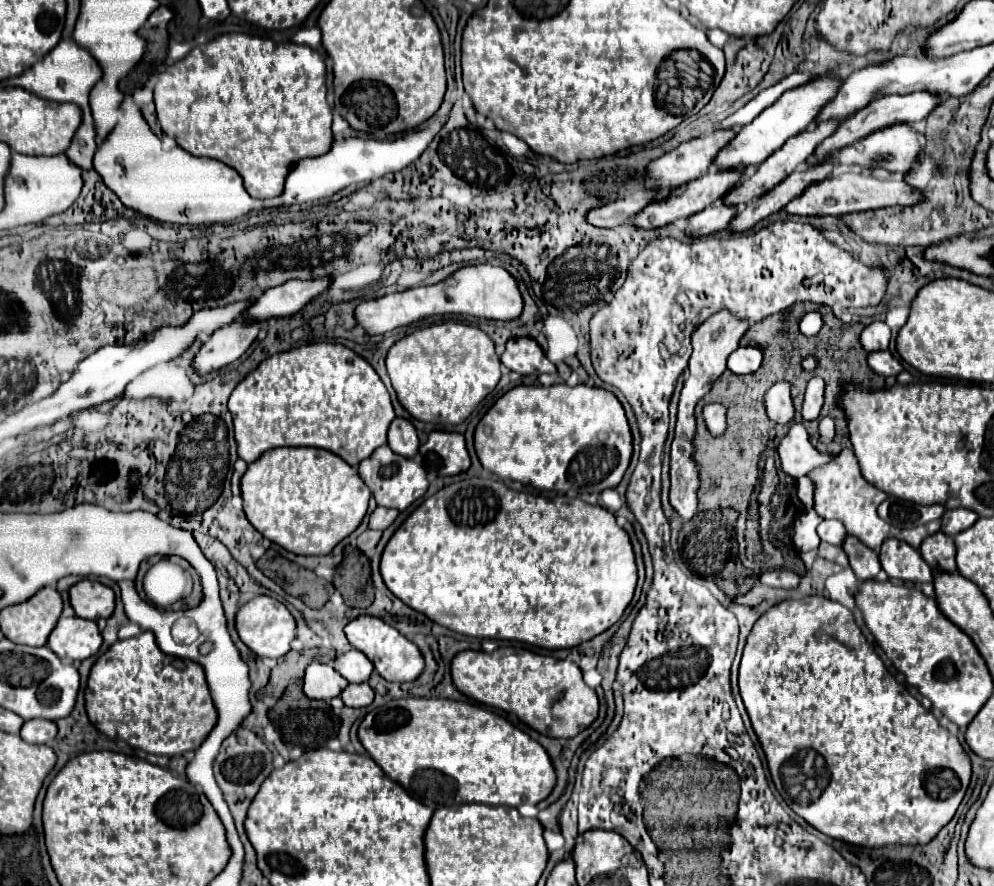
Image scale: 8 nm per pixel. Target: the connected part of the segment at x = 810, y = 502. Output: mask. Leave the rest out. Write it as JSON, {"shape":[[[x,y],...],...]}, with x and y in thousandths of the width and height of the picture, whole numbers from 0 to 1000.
{"shape":[[[813,537],[803,542],[803,562],[809,571],[819,571],[819,544]]]}

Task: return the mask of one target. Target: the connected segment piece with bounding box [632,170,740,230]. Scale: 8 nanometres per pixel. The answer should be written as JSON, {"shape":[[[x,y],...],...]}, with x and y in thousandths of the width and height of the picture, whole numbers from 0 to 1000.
{"shape":[[[712,192],[704,201],[700,201],[696,205],[690,205],[688,210],[682,210],[680,214],[674,214],[672,221],[654,228],[650,235],[646,235],[636,246],[636,255],[646,257],[646,260],[656,260],[656,257],[666,257],[670,253],[676,253],[684,246],[692,246],[692,244],[708,237],[716,228],[724,226],[738,208],[742,208],[742,203],[744,203],[744,194],[718,194],[718,192]]]}

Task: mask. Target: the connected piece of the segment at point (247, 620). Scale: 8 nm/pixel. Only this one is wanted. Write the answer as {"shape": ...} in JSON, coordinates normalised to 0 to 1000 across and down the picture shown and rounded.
{"shape":[[[260,673],[245,682],[237,693],[237,711],[243,725],[260,740],[286,743],[292,736],[292,727],[298,720],[298,700],[290,686],[272,673]]]}

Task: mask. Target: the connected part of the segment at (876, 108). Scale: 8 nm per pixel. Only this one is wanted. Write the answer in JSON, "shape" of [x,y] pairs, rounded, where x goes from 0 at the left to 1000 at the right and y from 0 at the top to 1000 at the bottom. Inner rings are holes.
{"shape":[[[918,104],[918,106],[911,106],[911,108],[889,108],[889,111],[881,111],[871,122],[863,124],[857,133],[851,133],[849,138],[845,138],[845,142],[841,144],[841,151],[837,151],[837,156],[831,156],[827,160],[827,165],[823,165],[819,169],[819,176],[817,176],[819,181],[815,183],[815,187],[821,185],[821,183],[827,183],[829,178],[833,178],[833,174],[839,174],[841,169],[845,169],[845,165],[855,165],[857,160],[863,160],[865,156],[871,156],[873,151],[879,151],[881,147],[889,147],[889,142],[897,142],[901,138],[913,138],[913,140],[926,138],[948,113],[950,111],[940,108],[940,106],[932,106],[932,104]]]}

